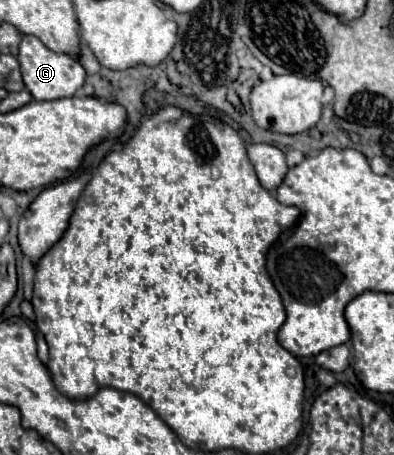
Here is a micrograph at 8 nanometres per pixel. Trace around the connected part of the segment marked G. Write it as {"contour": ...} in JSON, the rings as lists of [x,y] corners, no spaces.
{"contour":[[[22,36],[18,62],[20,62],[24,84],[26,84],[28,92],[34,96],[34,100],[56,100],[56,98],[74,96],[84,84],[86,72],[84,72],[82,64],[78,62],[78,58],[74,58],[70,54],[52,52],[36,36]]]}

